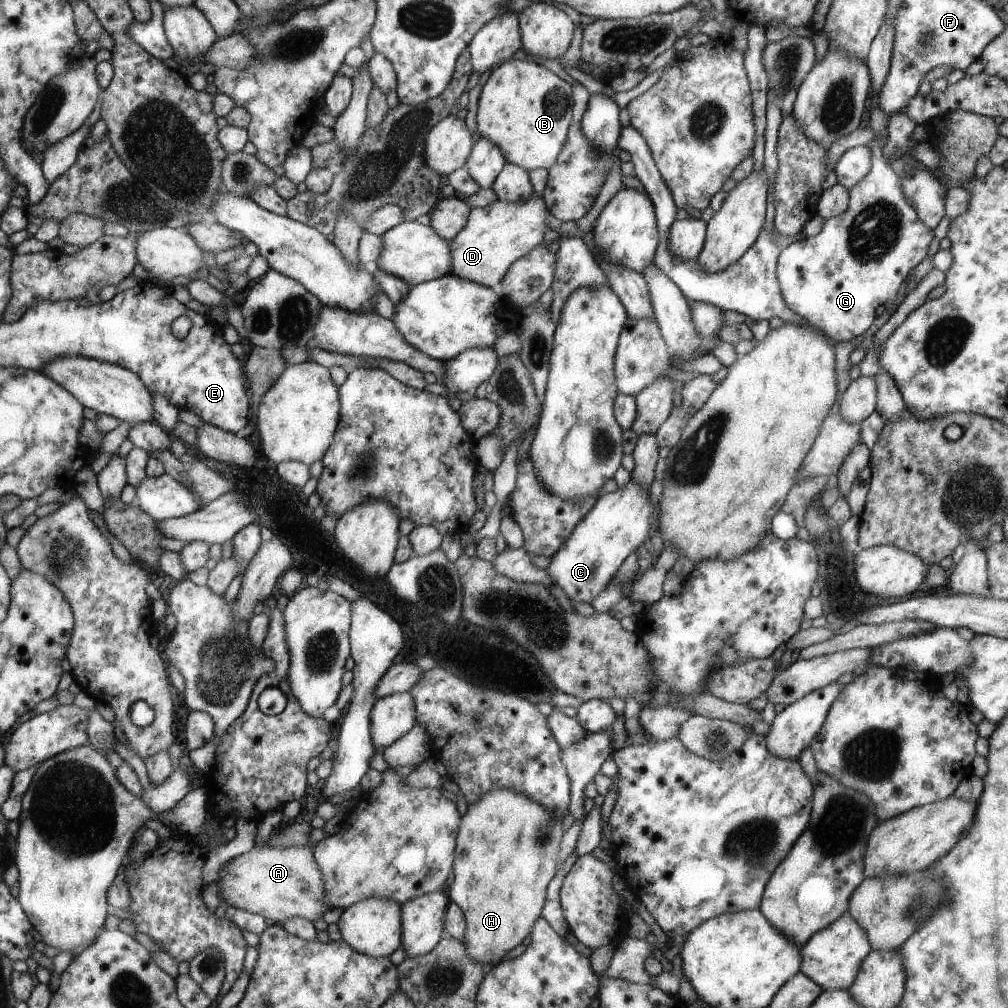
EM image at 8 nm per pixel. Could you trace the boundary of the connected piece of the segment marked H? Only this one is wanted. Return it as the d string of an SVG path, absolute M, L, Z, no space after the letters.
M492 789L475 805L468 806L466 815L463 818L463 824L459 830L455 877L448 893L451 895L452 902L455 902L466 915L467 930L464 933L462 942L465 943L467 955L484 964L486 968L499 965L504 960L504 956L512 948L516 948L532 932L532 926L535 926L535 922L542 916L543 906L546 904L547 886L550 884L552 877L555 876L560 840L562 840L562 835L565 833L562 822L563 819L558 819L555 816L555 811L548 810L545 806L528 798L524 793L512 789Z

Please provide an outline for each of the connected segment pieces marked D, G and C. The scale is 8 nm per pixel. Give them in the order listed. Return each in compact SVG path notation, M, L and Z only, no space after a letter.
M535 192L525 203L509 203L498 199L493 204L484 207L472 207L467 223L456 234L451 242L451 274L459 276L485 287L493 287L503 280L507 270L519 258L531 252L544 240L544 233L549 229L547 220L552 215L544 198L535 195Z
M882 137L867 146L872 151L872 168L850 190L849 207L838 216L826 219L822 230L784 248L777 262L777 275L783 299L804 317L806 324L821 331L835 343L849 341L870 329L875 322L876 308L896 298L902 282L914 266L928 256L932 229L920 218L907 201L903 183L883 155Z
M633 479L622 489L604 491L598 496L590 512L572 529L559 552L551 556L546 570L553 584L562 588L572 604L591 604L613 579L622 560L626 560L628 554L640 545L649 545L650 518L656 514L649 494L649 489L644 489Z

